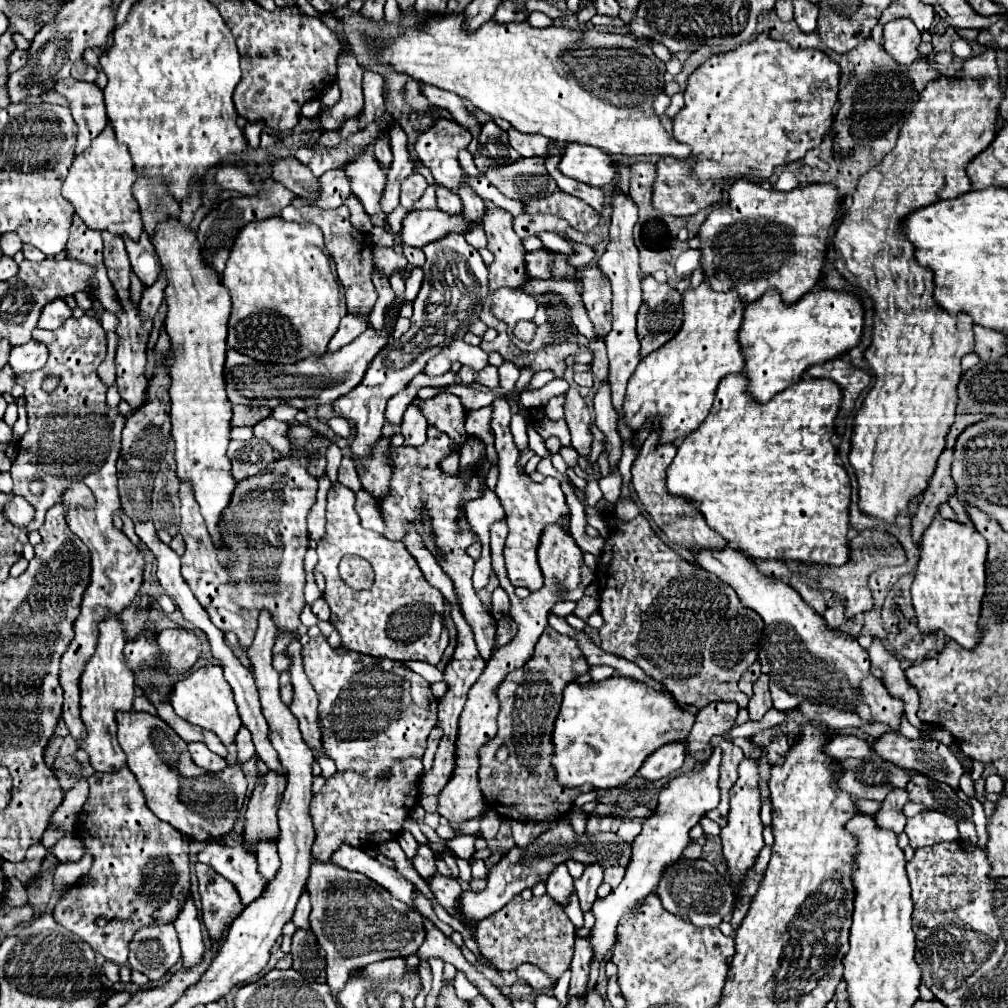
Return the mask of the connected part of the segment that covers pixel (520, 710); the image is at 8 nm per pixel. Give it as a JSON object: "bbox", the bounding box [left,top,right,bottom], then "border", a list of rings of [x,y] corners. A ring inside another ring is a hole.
{"bbox":[478,628,594,820],"border":[[[554,628],[544,630],[532,658],[514,672],[508,672],[504,680],[498,684],[498,734],[494,740],[484,744],[478,750],[480,760],[480,790],[488,802],[488,808],[496,810],[504,818],[512,820],[556,820],[566,816],[572,808],[572,800],[580,792],[590,792],[594,788],[564,788],[554,780],[554,770],[550,768],[550,752],[552,752],[552,728],[554,716],[558,714],[562,702],[562,690],[568,682],[574,680],[576,674],[588,670],[588,662],[580,652],[578,644],[570,636],[558,634]],[[500,744],[510,748],[510,758],[500,764],[494,758],[494,752]]]}

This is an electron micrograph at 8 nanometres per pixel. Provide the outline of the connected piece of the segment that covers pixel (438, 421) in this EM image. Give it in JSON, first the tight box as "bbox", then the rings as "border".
{"bbox":[412,392,466,444],"border":[[[442,392],[430,400],[416,398],[412,404],[418,404],[418,408],[428,420],[428,426],[434,426],[436,430],[450,436],[454,444],[460,444],[466,440],[466,430],[464,430],[466,410],[462,408],[460,400],[454,394]]]}

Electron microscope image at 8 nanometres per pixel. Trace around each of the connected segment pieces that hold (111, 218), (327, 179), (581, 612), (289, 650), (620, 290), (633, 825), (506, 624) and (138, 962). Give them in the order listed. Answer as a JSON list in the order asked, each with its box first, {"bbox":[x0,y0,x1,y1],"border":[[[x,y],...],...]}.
[{"bbox":[62,124,142,240],"border":[[[110,124],[90,142],[90,146],[76,154],[68,178],[62,186],[62,196],[72,202],[76,214],[84,220],[88,228],[108,230],[112,234],[128,234],[132,240],[140,238],[142,218],[138,210],[138,202],[132,196],[132,184],[136,180],[136,172],[132,168],[130,154],[126,146],[118,146],[114,140],[114,132]]]},{"bbox":[292,168,350,210],"border":[[[342,168],[338,170],[328,170],[326,174],[320,176],[320,196],[316,200],[304,200],[300,196],[296,196],[292,200],[294,208],[302,208],[302,206],[318,206],[322,210],[328,208],[338,208],[344,204],[344,200],[350,196],[350,180],[348,176],[344,176]]]},{"bbox":[574,596,598,620],"border":[[[582,596],[582,600],[578,600],[578,604],[576,604],[574,614],[582,620],[588,620],[588,616],[596,610],[598,610],[598,598],[596,596]]]},{"bbox":[286,638,322,748],"border":[[[298,638],[290,640],[286,646],[286,656],[290,658],[290,680],[294,686],[294,698],[290,704],[290,712],[298,718],[302,738],[306,744],[322,748],[320,744],[320,726],[318,726],[318,698],[316,692],[304,672],[304,660],[302,660],[302,644]]]},{"bbox":[598,182,642,440],"border":[[[620,182],[614,184],[614,190],[612,190],[612,222],[610,222],[610,242],[606,246],[606,252],[600,256],[598,260],[598,268],[600,272],[610,280],[612,284],[612,292],[614,292],[614,298],[612,298],[612,330],[606,334],[604,342],[606,342],[606,348],[608,348],[608,358],[610,358],[610,388],[612,388],[612,396],[614,396],[614,406],[618,408],[618,414],[620,414],[620,422],[618,422],[618,432],[622,436],[622,440],[630,440],[634,432],[626,432],[624,424],[622,424],[622,400],[624,400],[624,392],[626,392],[626,384],[630,380],[630,376],[634,374],[638,362],[640,362],[640,356],[638,356],[638,350],[640,350],[640,342],[638,342],[638,336],[636,336],[636,314],[638,314],[638,308],[642,304],[642,288],[640,288],[640,266],[638,266],[638,260],[640,260],[640,254],[638,254],[638,248],[634,244],[634,238],[632,238],[632,228],[638,220],[638,210],[636,210],[636,204],[634,200],[624,194],[620,190]]]},{"bbox":[618,820,642,842],"border":[[[626,820],[626,822],[622,822],[620,826],[618,826],[618,836],[624,840],[624,842],[632,842],[634,840],[634,836],[638,834],[638,832],[641,832],[642,830],[642,824],[640,822],[634,822],[634,820]]]},{"bbox":[496,617,517,648],"border":[[[503,617],[497,622],[496,648],[508,644],[517,633],[517,624],[509,617]]]},{"bbox":[130,922,180,980],"border":[[[172,922],[142,926],[130,940],[130,966],[146,974],[150,980],[160,980],[180,958],[180,944]]]}]

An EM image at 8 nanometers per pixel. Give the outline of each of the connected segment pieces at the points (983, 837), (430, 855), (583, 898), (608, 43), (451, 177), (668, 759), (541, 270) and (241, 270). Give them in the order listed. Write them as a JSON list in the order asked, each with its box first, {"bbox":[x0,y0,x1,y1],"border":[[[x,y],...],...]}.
[{"bbox":[969,798,988,850],"border":[[[969,798],[969,801],[973,809],[973,815],[971,819],[974,822],[979,838],[978,847],[982,850],[986,850],[986,844],[988,842],[987,817],[985,815],[982,803],[978,798]]]},{"bbox":[412,846,436,880],"border":[[[418,846],[416,856],[412,858],[412,864],[414,864],[414,868],[418,870],[418,874],[420,874],[424,880],[428,880],[430,872],[436,872],[434,852],[432,852],[428,846]]]},{"bbox":[574,864,602,912],"border":[[[588,864],[584,868],[584,874],[574,880],[574,888],[580,898],[580,908],[584,912],[592,908],[600,882],[602,882],[602,866],[598,866],[598,864]]]},{"bbox":[368,14,690,158],"border":[[[462,14],[434,16],[424,28],[410,28],[404,36],[392,42],[368,42],[378,46],[380,60],[392,64],[398,72],[454,92],[464,100],[470,100],[478,110],[492,118],[508,120],[518,132],[542,134],[556,142],[580,142],[596,146],[608,154],[658,154],[686,158],[690,146],[676,142],[660,126],[658,116],[652,110],[654,98],[662,92],[666,66],[654,56],[650,46],[636,44],[626,34],[608,34],[600,30],[568,30],[558,26],[532,28],[522,24],[494,24],[492,20],[482,24],[478,32],[462,32]]]},{"bbox":[414,118,470,190],"border":[[[440,118],[428,130],[420,132],[414,150],[424,166],[430,168],[434,180],[450,190],[460,186],[464,176],[458,152],[470,144],[470,132],[454,120]]]},{"bbox":[640,742,684,782],"border":[[[670,742],[670,744],[664,744],[662,748],[658,748],[656,752],[652,752],[642,768],[640,768],[640,774],[652,782],[660,780],[660,778],[666,778],[670,774],[674,774],[682,762],[684,762],[684,742]]]},{"bbox":[524,248,550,280],"border":[[[544,248],[536,252],[526,252],[524,260],[526,260],[526,274],[530,278],[546,280],[546,276],[550,276],[550,256],[546,256]]]},{"bbox":[222,216,348,364],"border":[[[280,216],[246,224],[230,252],[222,272],[222,284],[230,290],[232,314],[228,320],[228,346],[270,364],[294,364],[308,356],[322,356],[340,320],[348,314],[346,298],[332,268],[322,232],[316,224],[284,222]]]}]

